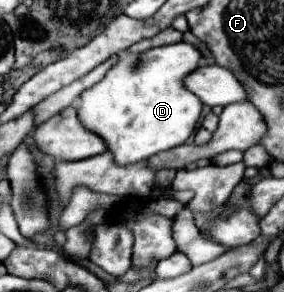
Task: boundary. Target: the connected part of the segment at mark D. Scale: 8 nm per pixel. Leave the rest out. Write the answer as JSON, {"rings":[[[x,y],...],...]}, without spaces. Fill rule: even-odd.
{"rings":[[[187,42],[151,48],[141,54],[133,54],[133,52],[125,54],[119,60],[119,64],[115,64],[105,74],[105,78],[101,82],[97,82],[93,88],[89,88],[81,94],[79,104],[77,104],[81,122],[89,130],[97,132],[99,136],[103,136],[107,140],[109,150],[115,156],[115,162],[123,164],[123,166],[147,160],[149,156],[153,156],[157,152],[171,150],[179,144],[185,144],[197,126],[197,120],[203,110],[203,102],[185,88],[183,78],[199,66],[201,58],[203,58],[203,54],[193,44],[187,44]]]}

